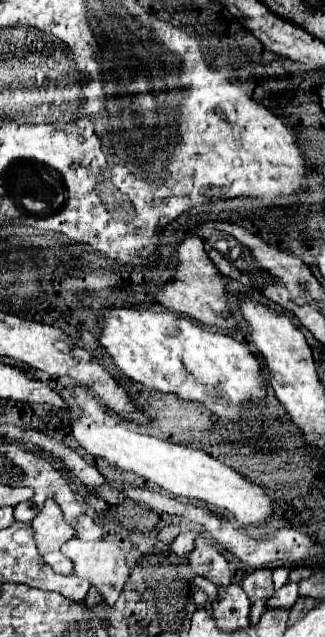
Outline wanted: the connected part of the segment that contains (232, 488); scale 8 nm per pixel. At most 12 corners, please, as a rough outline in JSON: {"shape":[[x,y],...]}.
{"shape":[[84,389],[72,435],[172,495],[272,517],[262,487],[192,447],[126,429]]}

